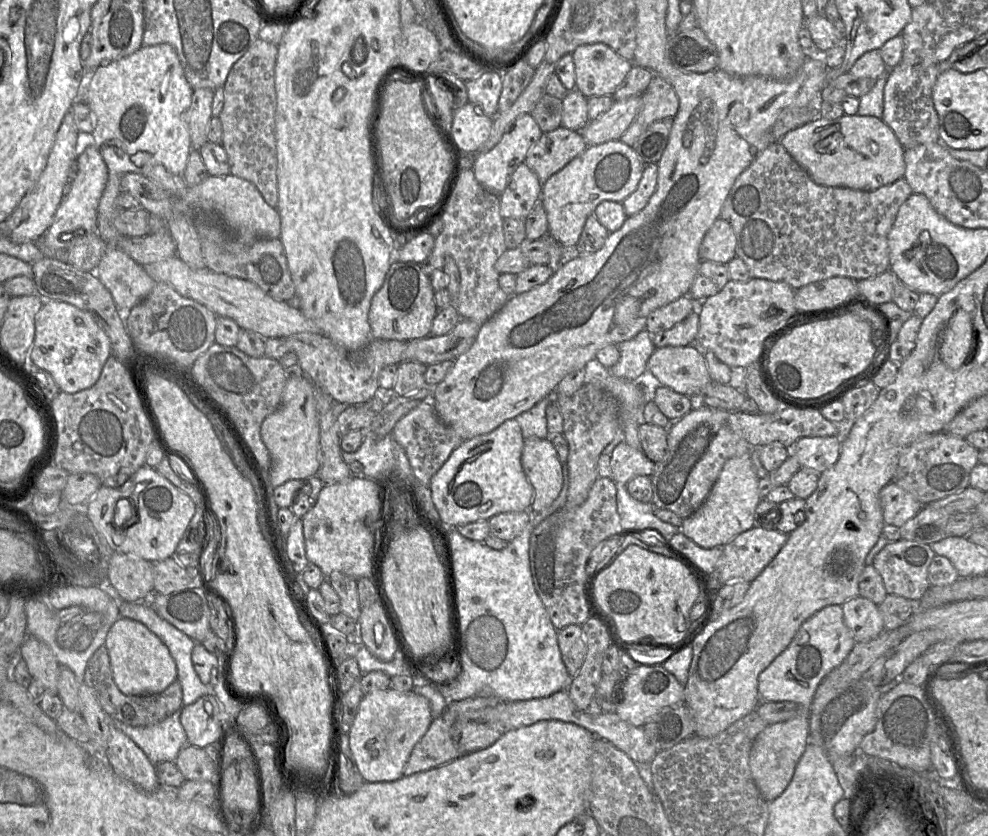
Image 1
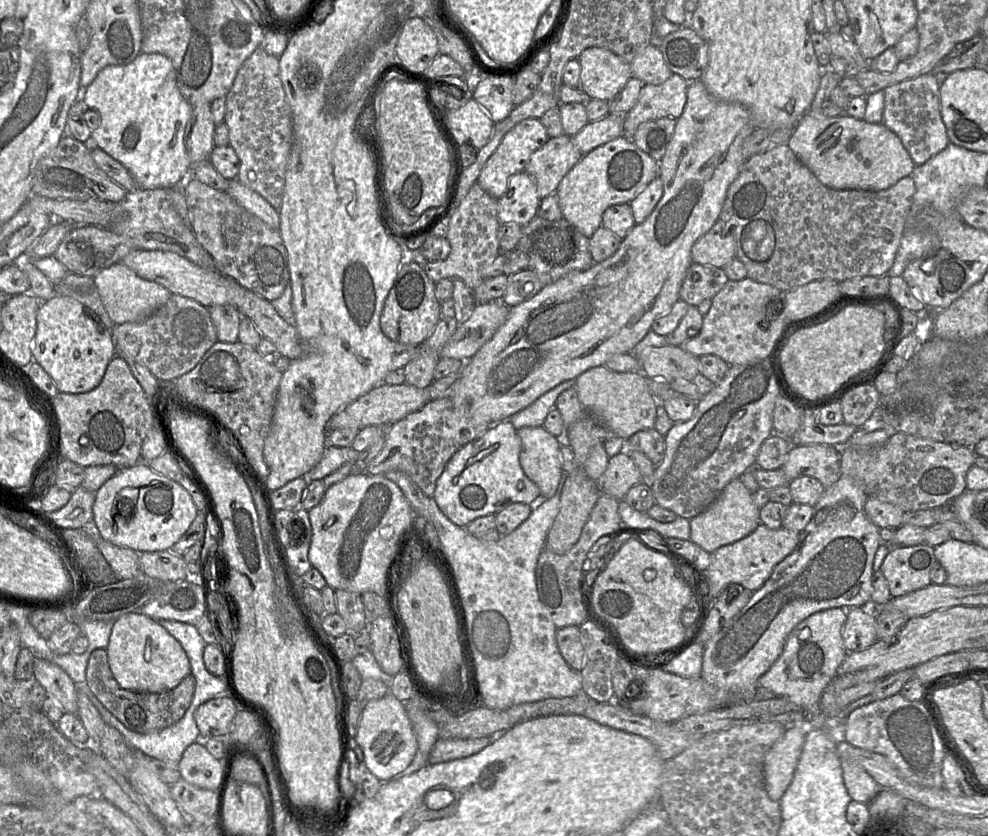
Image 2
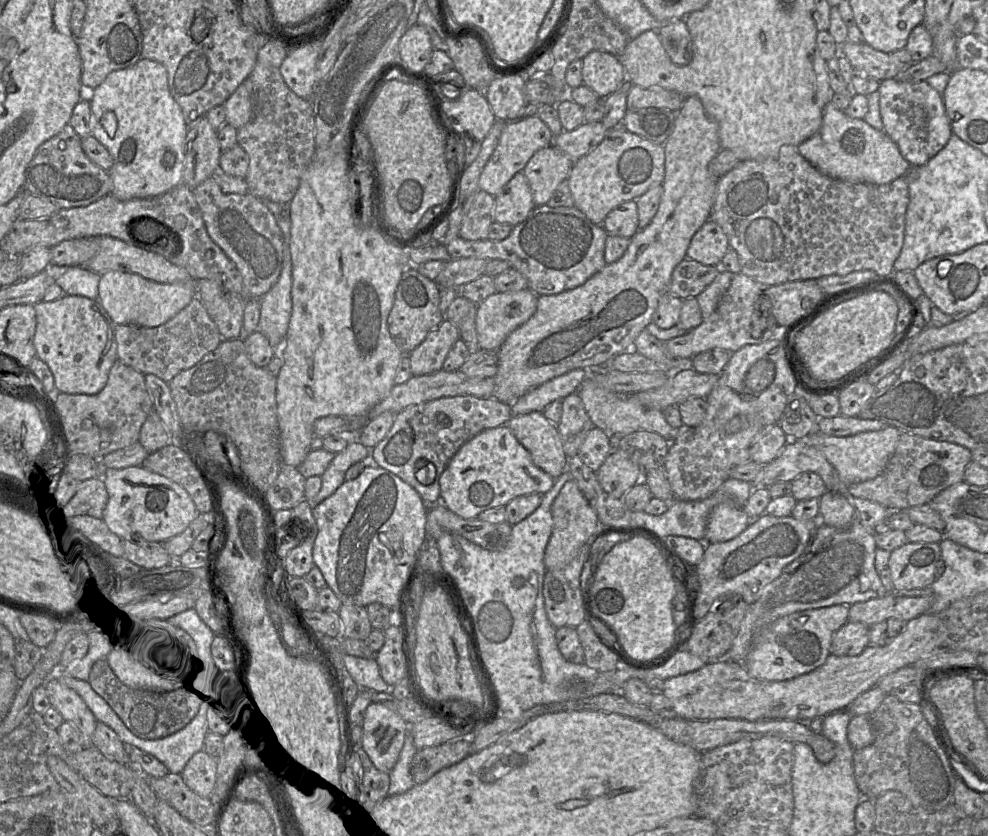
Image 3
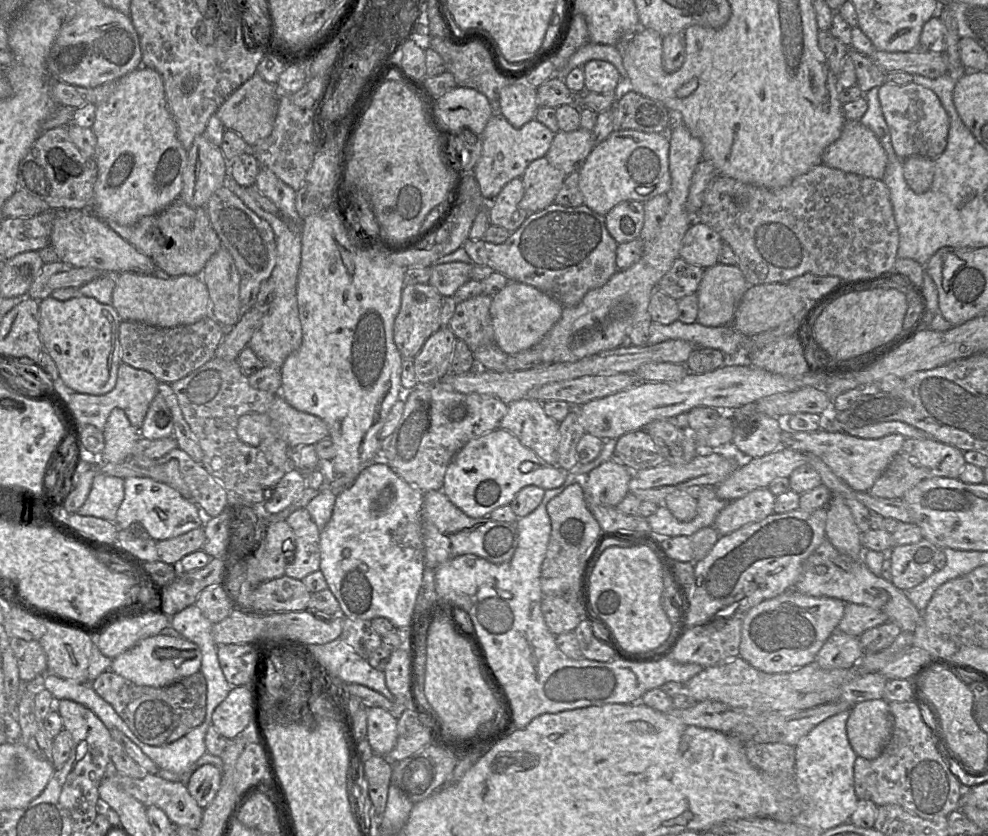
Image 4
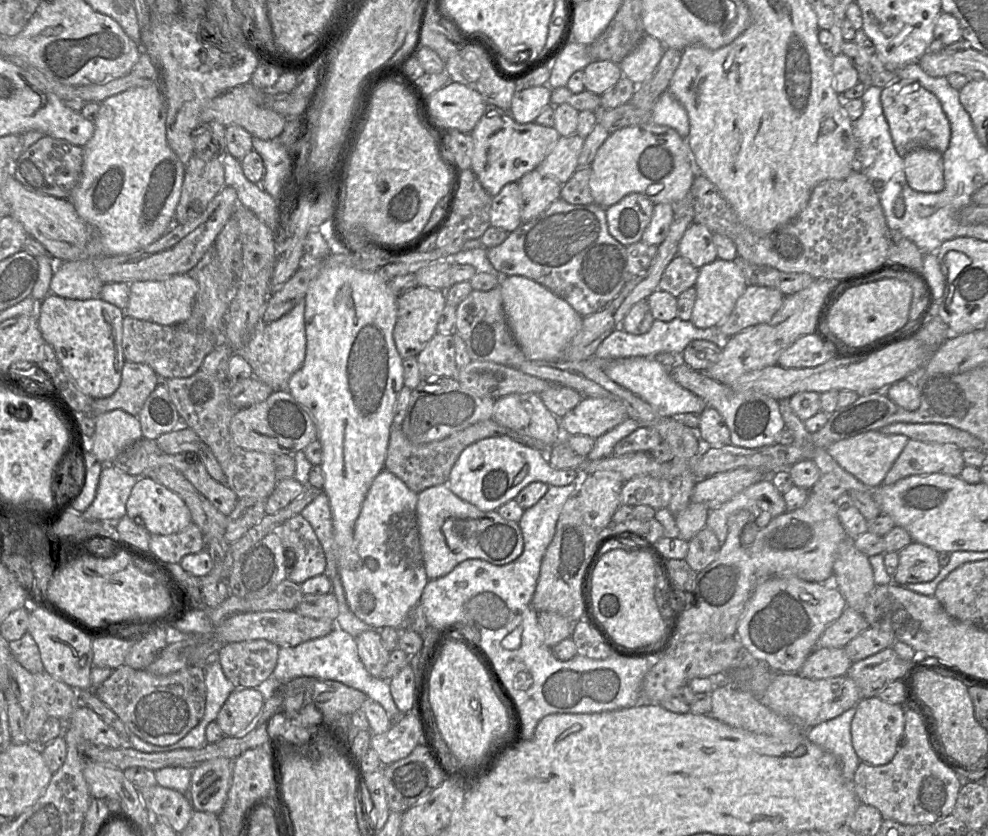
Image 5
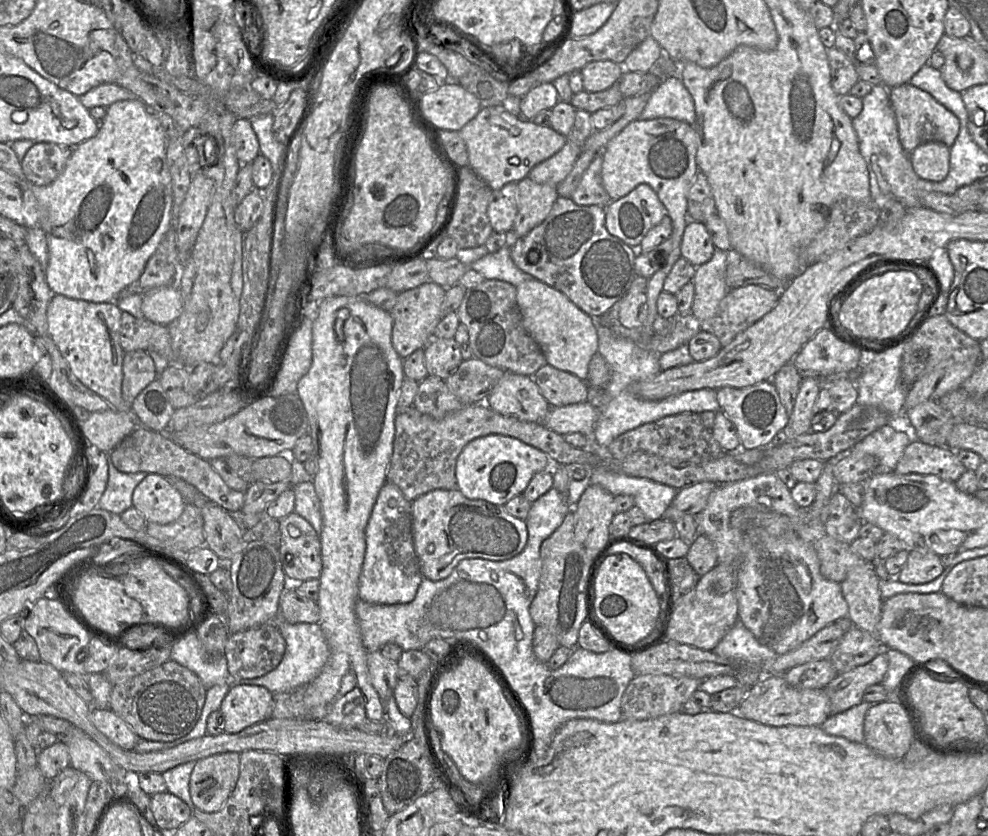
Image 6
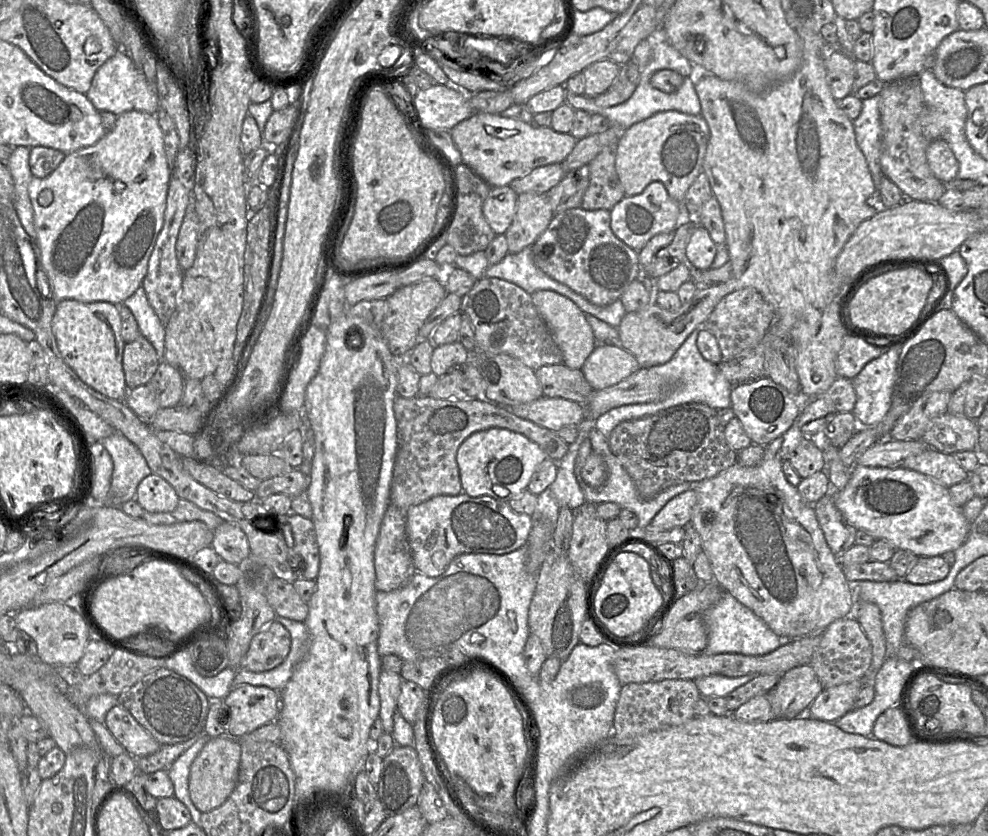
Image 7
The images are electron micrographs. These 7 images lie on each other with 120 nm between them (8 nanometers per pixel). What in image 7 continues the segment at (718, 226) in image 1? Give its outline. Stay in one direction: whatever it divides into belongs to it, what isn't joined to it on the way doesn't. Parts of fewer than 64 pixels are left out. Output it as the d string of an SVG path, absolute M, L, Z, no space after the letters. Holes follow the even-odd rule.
M698 225L686 247L686 262L692 269L707 270L711 268L715 255L715 242L708 230Z

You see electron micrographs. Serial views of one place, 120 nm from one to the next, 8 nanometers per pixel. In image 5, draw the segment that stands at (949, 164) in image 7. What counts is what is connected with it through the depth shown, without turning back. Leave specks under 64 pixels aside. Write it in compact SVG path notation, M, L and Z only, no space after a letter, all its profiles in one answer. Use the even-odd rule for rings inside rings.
M918 148L904 157L904 171L909 186L918 192L936 193L944 189L943 154Z

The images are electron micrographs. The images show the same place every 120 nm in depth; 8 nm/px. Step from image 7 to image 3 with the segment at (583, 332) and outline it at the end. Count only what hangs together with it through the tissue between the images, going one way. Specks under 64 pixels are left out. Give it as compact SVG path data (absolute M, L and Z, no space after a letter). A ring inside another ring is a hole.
M530 289L510 292L495 292L477 304L476 330L480 349L497 350L507 336L524 324L535 313L538 295Z

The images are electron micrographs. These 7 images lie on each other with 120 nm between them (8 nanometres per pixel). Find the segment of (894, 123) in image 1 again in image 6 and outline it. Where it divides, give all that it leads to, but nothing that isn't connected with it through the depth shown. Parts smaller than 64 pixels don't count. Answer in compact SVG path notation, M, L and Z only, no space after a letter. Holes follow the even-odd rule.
M906 83L889 89L889 100L895 114L899 141L906 153L910 154L928 141L943 142L949 148L954 144L959 133L959 120L931 94Z

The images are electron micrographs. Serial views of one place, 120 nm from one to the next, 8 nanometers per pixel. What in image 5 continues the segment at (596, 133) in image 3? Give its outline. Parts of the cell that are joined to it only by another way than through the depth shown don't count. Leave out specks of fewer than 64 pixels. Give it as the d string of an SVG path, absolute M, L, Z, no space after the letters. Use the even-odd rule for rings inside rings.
M577 133L558 139L556 145L536 170L543 176L551 177L560 184L566 183L578 169L584 138Z

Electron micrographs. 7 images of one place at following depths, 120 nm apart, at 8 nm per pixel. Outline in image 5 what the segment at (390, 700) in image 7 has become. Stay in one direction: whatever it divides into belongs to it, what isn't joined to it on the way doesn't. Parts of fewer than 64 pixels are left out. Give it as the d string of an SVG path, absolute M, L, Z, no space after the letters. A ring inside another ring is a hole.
M370 628L356 636L355 642L358 655L366 670L372 676L381 678L390 652L384 647L379 631Z

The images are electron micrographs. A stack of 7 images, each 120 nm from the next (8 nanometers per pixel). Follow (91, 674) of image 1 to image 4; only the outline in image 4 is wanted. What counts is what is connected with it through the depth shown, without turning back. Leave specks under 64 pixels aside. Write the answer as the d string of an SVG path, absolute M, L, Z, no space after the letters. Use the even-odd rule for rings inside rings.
M109 670L91 682L91 686L114 708L135 736L150 746L171 744L205 720L207 685L200 671L171 686L153 688L136 685Z

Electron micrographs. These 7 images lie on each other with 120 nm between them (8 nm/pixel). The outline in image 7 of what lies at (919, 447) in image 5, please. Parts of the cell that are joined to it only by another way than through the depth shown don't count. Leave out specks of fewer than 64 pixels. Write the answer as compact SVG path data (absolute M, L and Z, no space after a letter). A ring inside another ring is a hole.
M933 448L906 458L902 467L928 475L947 488L970 478L970 473L960 465L953 454L942 453Z

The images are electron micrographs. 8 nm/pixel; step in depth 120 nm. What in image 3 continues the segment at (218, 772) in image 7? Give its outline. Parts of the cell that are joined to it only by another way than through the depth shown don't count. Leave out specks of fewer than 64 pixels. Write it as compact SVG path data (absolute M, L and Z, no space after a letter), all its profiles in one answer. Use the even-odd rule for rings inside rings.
M201 750L192 756L181 775L193 792L210 798L216 786L217 768L218 760Z

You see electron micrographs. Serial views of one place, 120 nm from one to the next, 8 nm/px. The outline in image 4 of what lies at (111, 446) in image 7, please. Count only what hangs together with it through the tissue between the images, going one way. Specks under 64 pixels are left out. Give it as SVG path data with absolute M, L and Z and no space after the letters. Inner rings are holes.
M97 473L85 503L76 513L115 522L123 499L124 479Z

